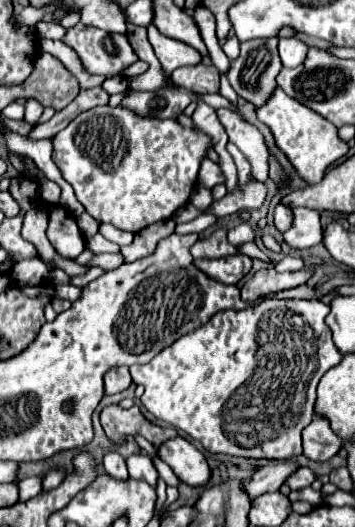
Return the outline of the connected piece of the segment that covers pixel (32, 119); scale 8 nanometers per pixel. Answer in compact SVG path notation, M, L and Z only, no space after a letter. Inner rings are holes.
M29 99L27 101L27 105L25 105L25 121L29 123L29 125L37 125L37 121L39 121L39 117L41 117L41 103L39 101L35 101L35 99Z

